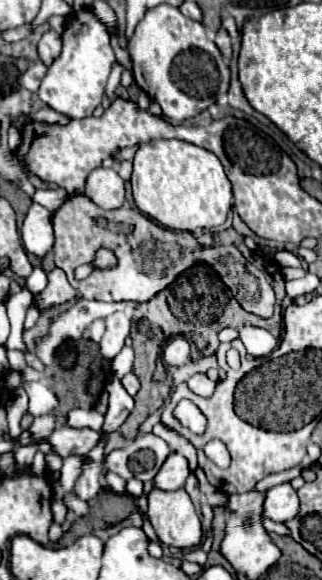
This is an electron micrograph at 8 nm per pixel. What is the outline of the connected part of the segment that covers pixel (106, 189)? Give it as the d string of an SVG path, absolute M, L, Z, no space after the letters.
M96 168L86 182L86 196L102 210L116 210L124 204L124 180L112 168Z

